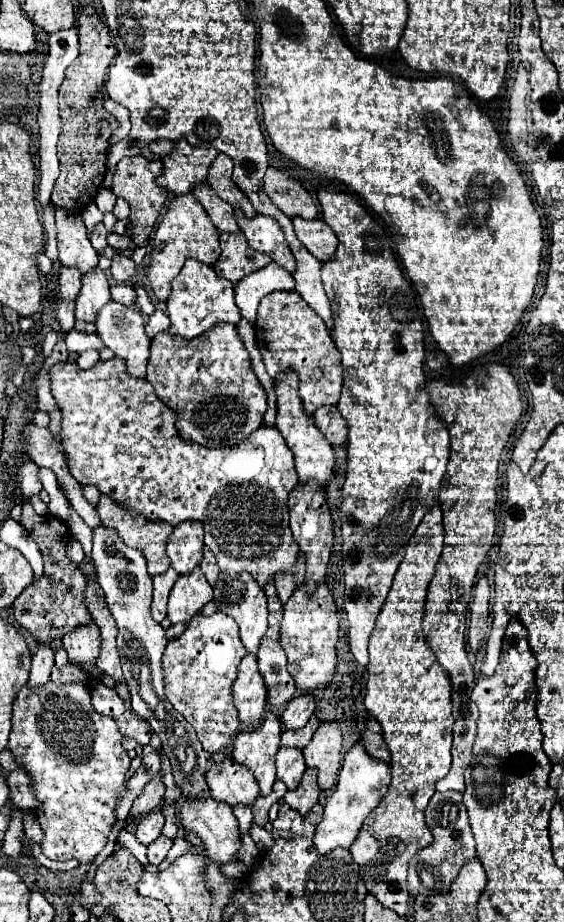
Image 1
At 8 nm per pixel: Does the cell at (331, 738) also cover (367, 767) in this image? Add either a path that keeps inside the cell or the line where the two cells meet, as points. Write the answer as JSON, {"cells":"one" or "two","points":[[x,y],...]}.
{"cells":"two","points":[[333,788],[336,784],[338,773],[340,772],[340,767],[342,766],[343,754]]}

